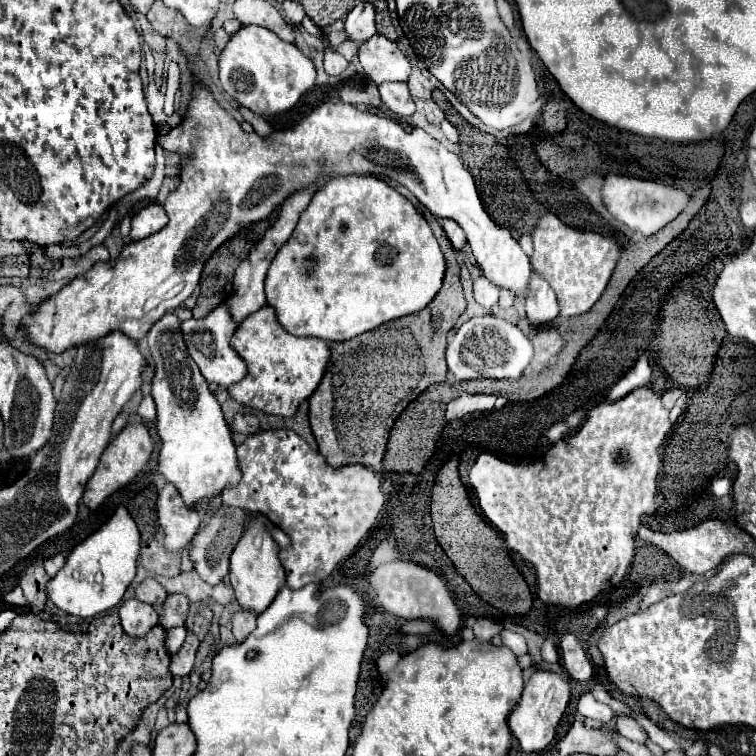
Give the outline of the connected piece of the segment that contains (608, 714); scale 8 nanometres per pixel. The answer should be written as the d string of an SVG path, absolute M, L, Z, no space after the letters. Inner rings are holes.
M590 691L578 699L578 713L584 715L584 718L600 719L604 725L608 725L614 715L614 711L606 703L600 703Z

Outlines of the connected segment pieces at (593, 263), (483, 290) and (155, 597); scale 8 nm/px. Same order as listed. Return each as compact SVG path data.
M546 213L538 221L534 233L532 267L542 273L558 297L562 317L574 317L586 313L606 289L612 269L620 257L620 245L612 237L598 233L582 233L563 223L553 213Z
M480 275L476 281L474 281L474 299L490 309L498 303L498 295L500 295L500 287L496 283L492 283L490 279L486 279L484 275Z
M152 577L144 579L144 581L136 587L136 599L144 601L144 603L150 603L150 605L154 605L154 603L164 603L164 597L166 597L166 595L168 595L168 593L162 589L162 585L160 585L156 579L152 579Z

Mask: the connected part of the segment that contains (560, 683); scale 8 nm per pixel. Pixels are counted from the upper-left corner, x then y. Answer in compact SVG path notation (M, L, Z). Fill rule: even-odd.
M536 671L530 677L530 681L524 685L524 691L516 709L508 717L510 731L518 739L524 753L538 753L554 739L556 727L566 711L568 701L570 701L570 685L560 675L552 671Z

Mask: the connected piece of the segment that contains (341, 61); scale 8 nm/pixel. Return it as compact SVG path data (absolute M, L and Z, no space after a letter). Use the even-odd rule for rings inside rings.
M326 49L326 53L324 53L324 69L326 69L326 73L340 75L344 71L344 67L348 67L348 61L340 53L336 53L332 49Z

